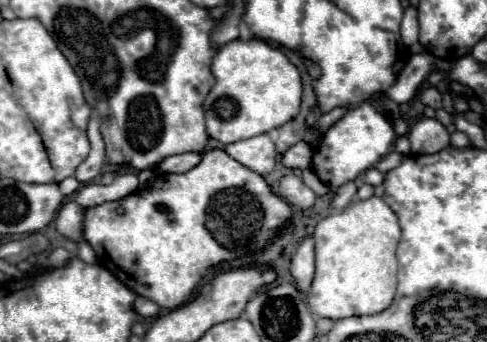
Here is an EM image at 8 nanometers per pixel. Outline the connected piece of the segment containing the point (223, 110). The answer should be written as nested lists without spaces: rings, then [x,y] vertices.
[[[233,40],[219,48],[211,72],[215,86],[211,88],[203,110],[207,134],[221,144],[233,144],[251,136],[265,134],[293,120],[299,114],[301,104],[301,76],[299,70],[287,60],[287,56],[265,40]]]

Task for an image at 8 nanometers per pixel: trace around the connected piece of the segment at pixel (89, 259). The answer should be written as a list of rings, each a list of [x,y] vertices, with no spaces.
[[[81,240],[81,242],[79,242],[77,258],[81,258],[81,260],[83,260],[83,262],[87,262],[87,264],[95,264],[95,252],[93,252],[93,248],[91,248],[85,240]]]

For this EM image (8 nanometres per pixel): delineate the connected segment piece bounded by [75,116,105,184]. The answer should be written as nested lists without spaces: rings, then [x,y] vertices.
[[[93,116],[89,120],[89,128],[87,128],[87,136],[89,136],[89,144],[91,144],[91,152],[89,156],[79,164],[77,172],[75,172],[75,178],[83,184],[91,182],[95,176],[101,174],[101,168],[103,168],[103,162],[105,162],[105,140],[101,136],[101,124],[103,120],[99,116]]]

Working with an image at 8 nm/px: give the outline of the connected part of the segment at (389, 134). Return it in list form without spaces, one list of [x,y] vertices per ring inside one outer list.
[[[379,94],[365,100],[361,106],[351,108],[337,124],[333,124],[325,132],[319,146],[315,148],[311,170],[319,176],[319,180],[323,184],[327,182],[327,186],[331,190],[337,190],[341,184],[345,184],[349,180],[355,180],[363,170],[377,164],[393,148],[393,142],[395,142],[397,134],[393,130],[393,124],[389,120],[389,116],[379,114],[375,110],[373,98],[377,98],[377,96]]]

